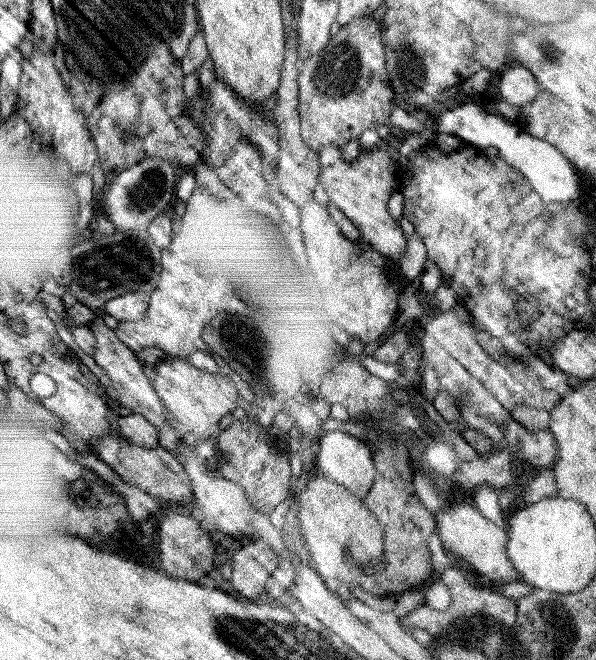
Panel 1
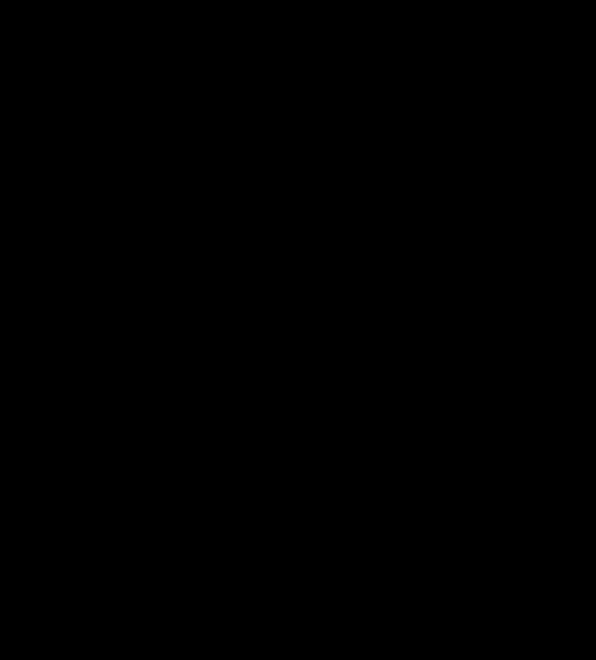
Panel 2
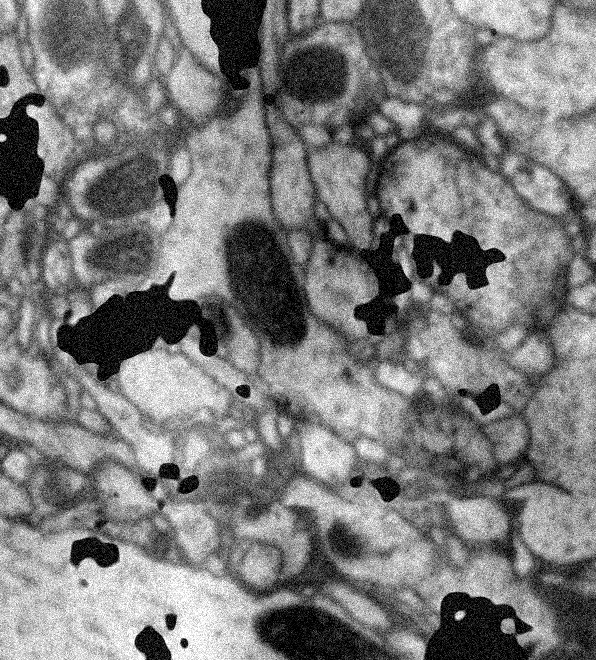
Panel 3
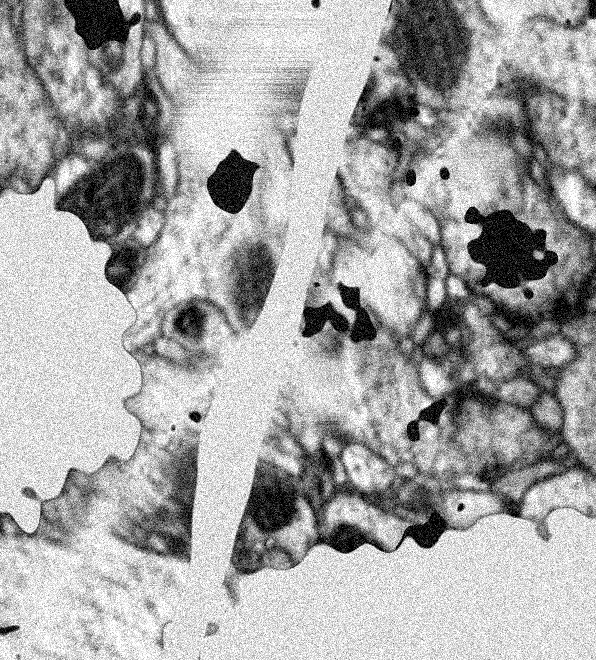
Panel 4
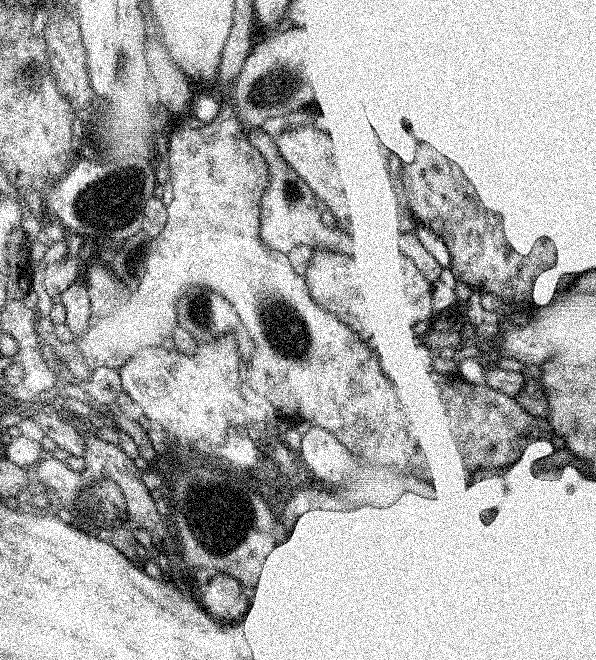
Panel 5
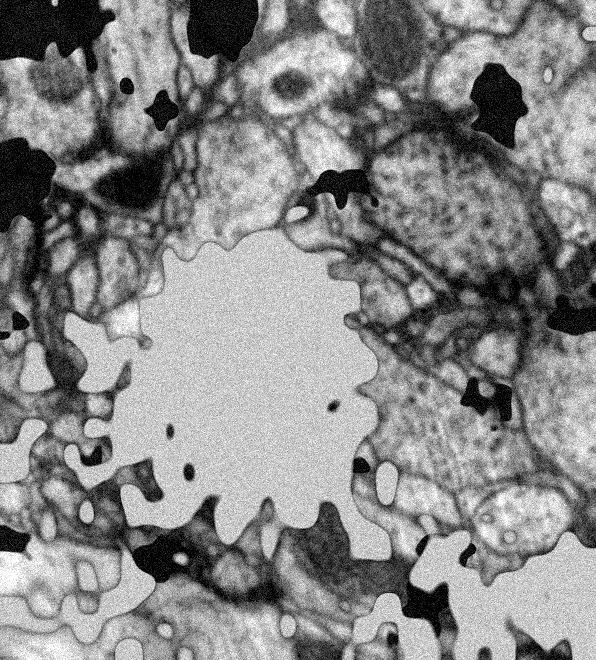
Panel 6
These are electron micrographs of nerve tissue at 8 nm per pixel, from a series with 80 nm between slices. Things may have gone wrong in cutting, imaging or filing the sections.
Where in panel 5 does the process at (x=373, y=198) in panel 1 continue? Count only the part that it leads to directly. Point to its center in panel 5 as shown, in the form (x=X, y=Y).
(x=323, y=161)

